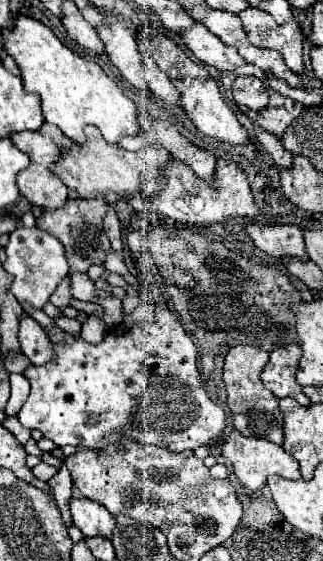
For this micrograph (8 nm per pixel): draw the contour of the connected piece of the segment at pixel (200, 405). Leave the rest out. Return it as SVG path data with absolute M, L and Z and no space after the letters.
M144 304L134 308L130 314L124 312L124 320L112 328L100 344L88 344L82 336L64 332L62 344L52 342L52 348L56 354L52 362L42 366L30 364L24 370L24 376L30 382L30 396L18 412L18 420L26 428L40 430L60 448L72 444L100 450L104 446L104 434L120 432L142 444L156 444L166 446L172 452L182 452L208 446L226 426L224 408L212 402L200 382L196 368L198 350L194 342L164 306L156 306L152 320L146 318Z

